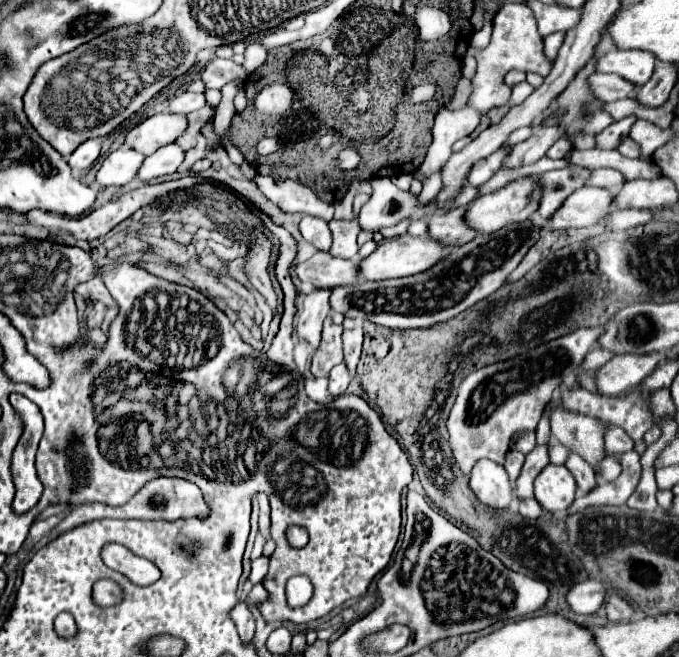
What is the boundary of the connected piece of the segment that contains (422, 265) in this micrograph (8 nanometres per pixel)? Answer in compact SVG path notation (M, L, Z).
M404 234L404 236L382 242L368 258L360 260L358 276L362 280L388 280L388 278L402 278L402 276L418 274L434 266L434 262L438 262L438 258L444 258L446 252L448 250L444 246L438 246L438 242L434 242L432 238L414 238L414 236Z

